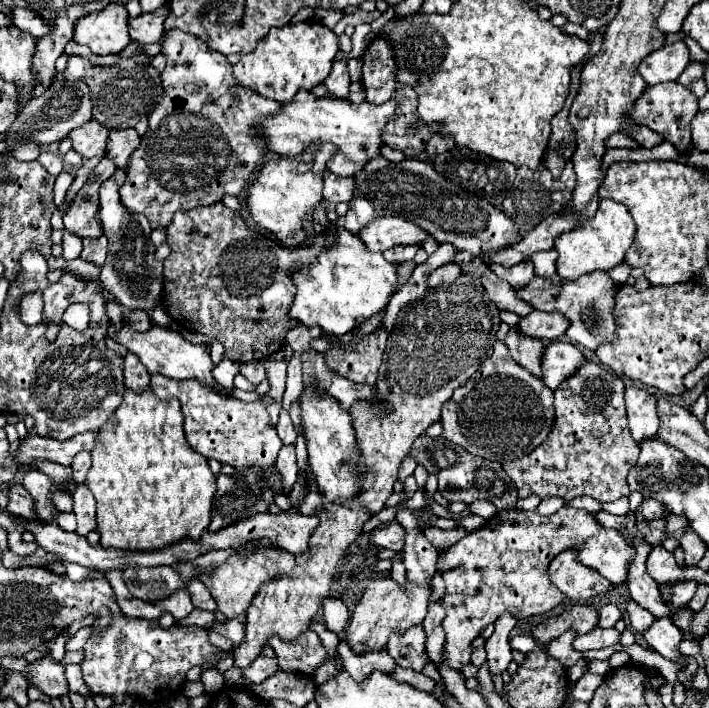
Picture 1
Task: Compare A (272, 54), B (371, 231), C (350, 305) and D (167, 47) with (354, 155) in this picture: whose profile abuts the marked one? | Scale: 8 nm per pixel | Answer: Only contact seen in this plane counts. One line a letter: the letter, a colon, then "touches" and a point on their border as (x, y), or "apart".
A: touches (295, 94)
B: apart
C: apart
D: touches (258, 135)

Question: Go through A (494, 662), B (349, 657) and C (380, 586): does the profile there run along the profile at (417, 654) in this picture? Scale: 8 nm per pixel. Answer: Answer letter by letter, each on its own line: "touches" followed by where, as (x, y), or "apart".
A: apart
B: touches (391, 656)
C: touches (399, 630)

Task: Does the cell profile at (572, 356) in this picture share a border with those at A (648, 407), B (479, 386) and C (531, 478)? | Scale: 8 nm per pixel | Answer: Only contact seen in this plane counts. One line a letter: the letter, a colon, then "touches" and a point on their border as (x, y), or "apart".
A: apart
B: touches (546, 385)
C: touches (570, 375)

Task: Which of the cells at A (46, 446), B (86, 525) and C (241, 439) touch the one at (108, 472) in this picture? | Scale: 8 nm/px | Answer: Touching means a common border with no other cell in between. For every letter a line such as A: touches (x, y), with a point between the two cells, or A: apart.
A: touches (95, 442)
B: touches (95, 502)
C: touches (183, 421)

